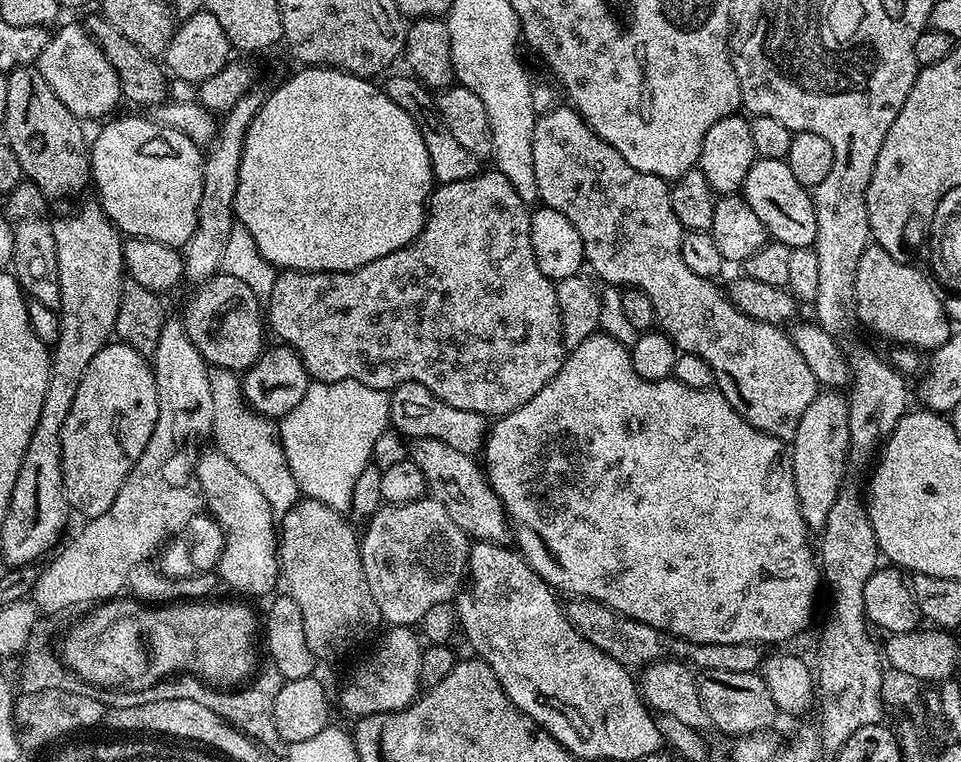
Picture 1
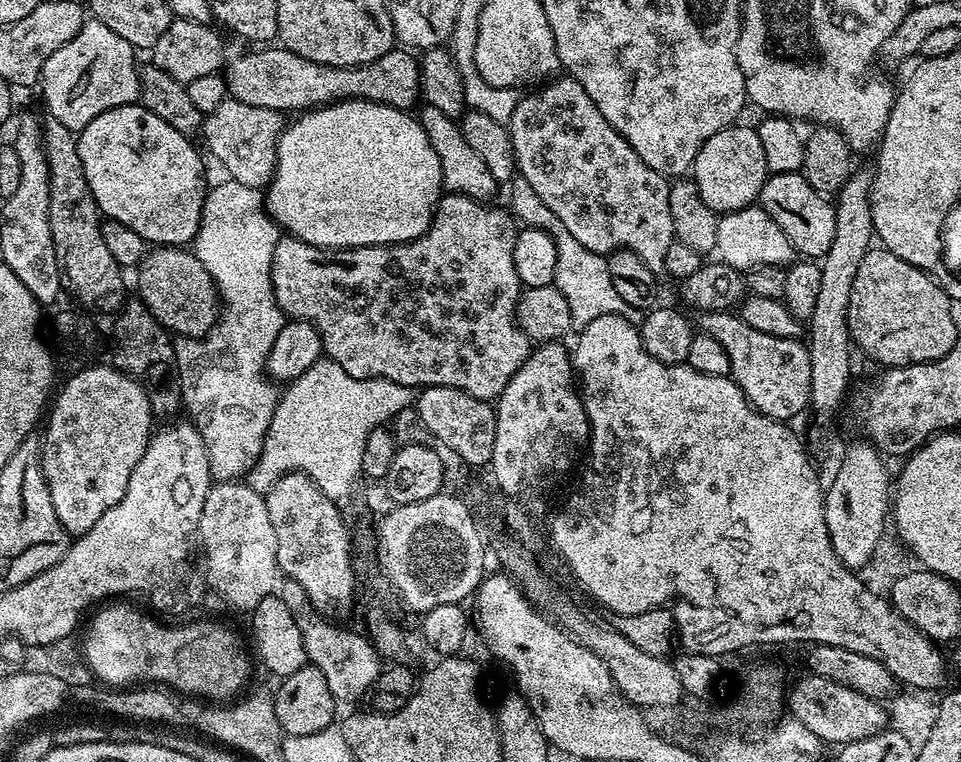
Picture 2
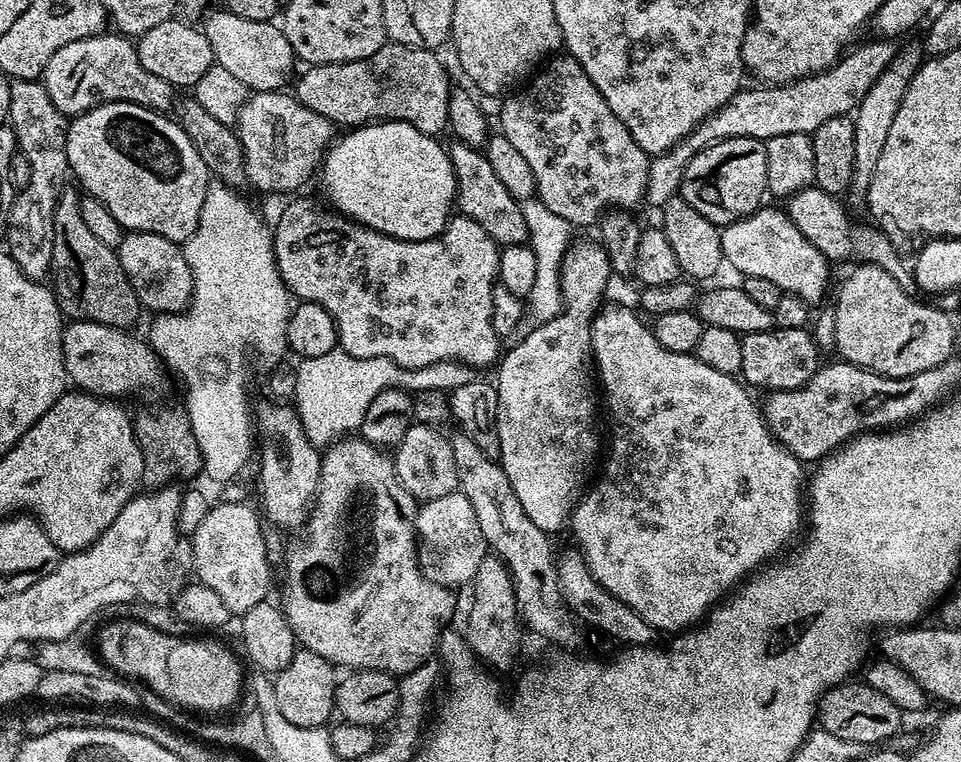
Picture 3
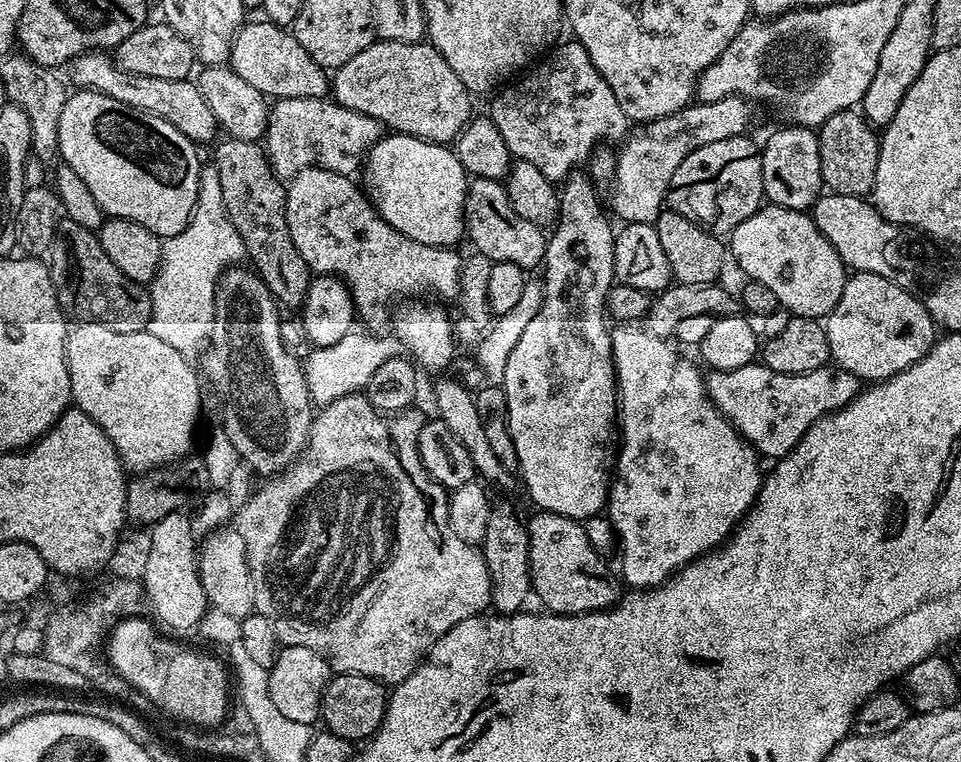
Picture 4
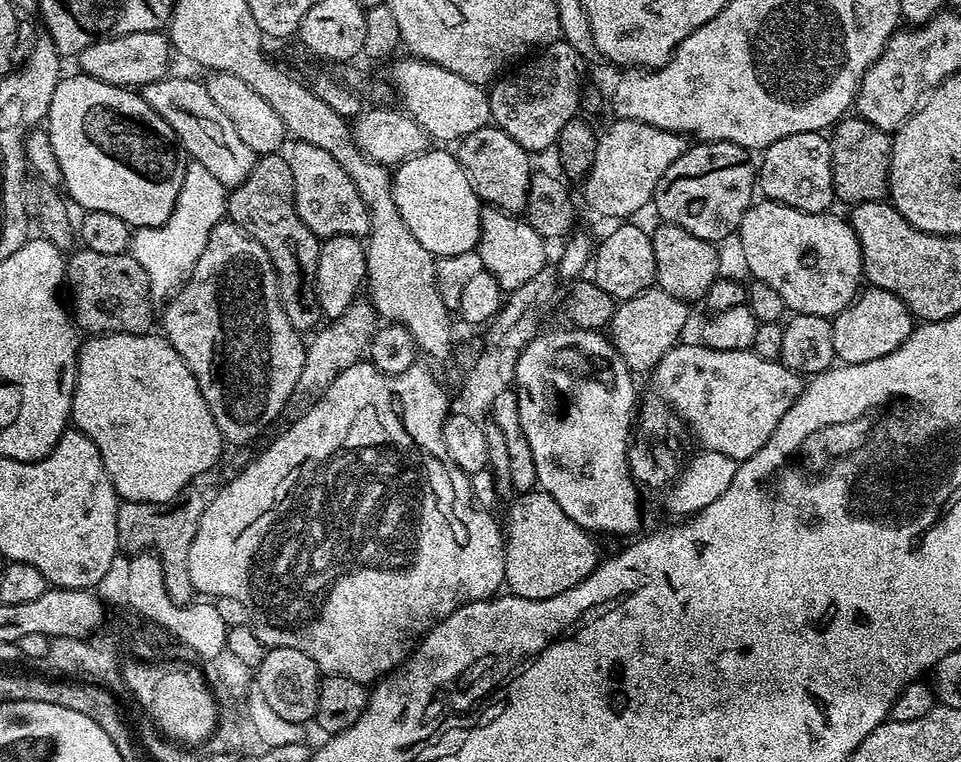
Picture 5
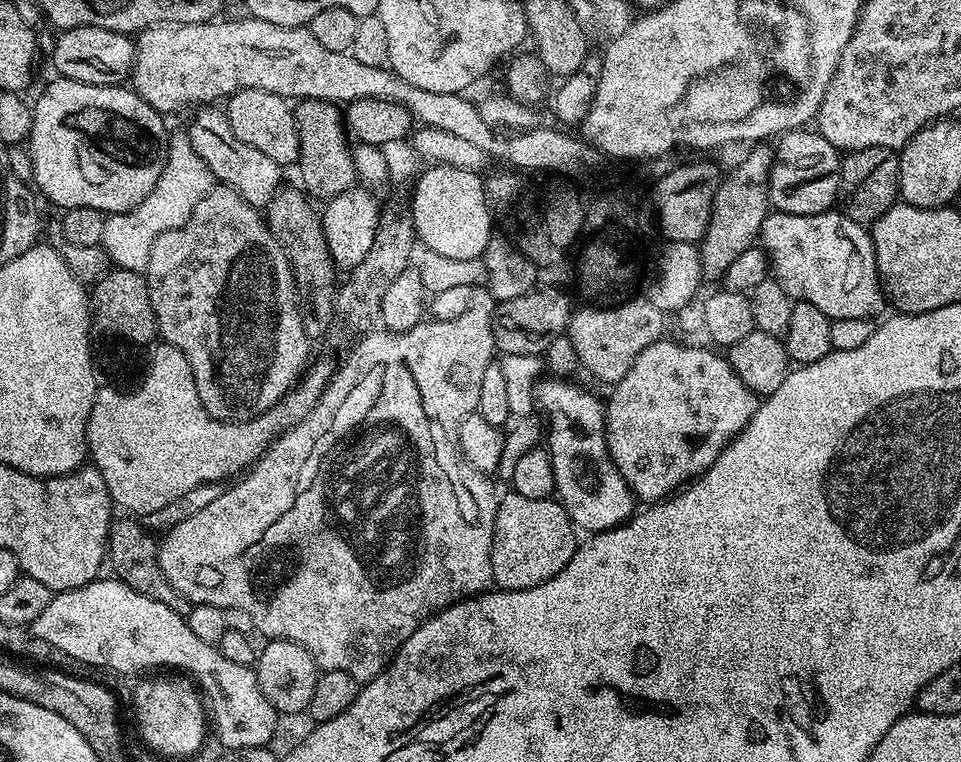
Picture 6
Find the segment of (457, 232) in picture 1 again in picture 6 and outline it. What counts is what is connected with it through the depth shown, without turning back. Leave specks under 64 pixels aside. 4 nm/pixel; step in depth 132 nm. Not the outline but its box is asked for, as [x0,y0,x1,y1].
[294,100,357,202]

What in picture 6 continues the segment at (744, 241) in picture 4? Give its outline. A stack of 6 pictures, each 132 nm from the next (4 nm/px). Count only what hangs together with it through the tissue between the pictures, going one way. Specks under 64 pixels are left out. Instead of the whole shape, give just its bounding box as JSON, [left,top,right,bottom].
[758,210,886,321]

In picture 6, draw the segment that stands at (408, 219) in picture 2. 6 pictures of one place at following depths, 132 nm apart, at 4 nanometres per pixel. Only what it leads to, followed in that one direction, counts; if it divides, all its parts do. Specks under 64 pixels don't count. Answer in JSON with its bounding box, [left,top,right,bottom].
[411,164,494,258]

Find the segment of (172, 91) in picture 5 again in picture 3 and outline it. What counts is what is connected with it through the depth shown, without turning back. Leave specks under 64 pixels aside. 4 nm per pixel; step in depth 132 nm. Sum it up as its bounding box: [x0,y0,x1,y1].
[42,34,174,118]

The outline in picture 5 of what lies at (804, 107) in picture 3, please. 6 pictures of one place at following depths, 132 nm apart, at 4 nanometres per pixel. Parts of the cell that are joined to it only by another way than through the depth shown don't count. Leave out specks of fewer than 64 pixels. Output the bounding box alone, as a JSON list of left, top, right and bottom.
[582,118,686,218]

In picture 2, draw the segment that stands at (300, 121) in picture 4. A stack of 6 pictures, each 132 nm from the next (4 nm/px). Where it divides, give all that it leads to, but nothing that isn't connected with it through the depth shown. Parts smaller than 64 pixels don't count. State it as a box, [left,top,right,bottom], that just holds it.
[202,99,286,189]

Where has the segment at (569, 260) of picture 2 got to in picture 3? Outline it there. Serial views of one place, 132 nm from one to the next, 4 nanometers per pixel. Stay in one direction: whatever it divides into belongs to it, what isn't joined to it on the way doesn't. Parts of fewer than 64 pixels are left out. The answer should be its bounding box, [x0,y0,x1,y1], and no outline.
[520,198,574,325]

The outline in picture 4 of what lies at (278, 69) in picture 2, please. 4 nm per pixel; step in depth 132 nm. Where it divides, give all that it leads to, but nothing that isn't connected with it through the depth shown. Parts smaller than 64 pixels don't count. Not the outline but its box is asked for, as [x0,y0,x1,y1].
[330,39,474,145]

